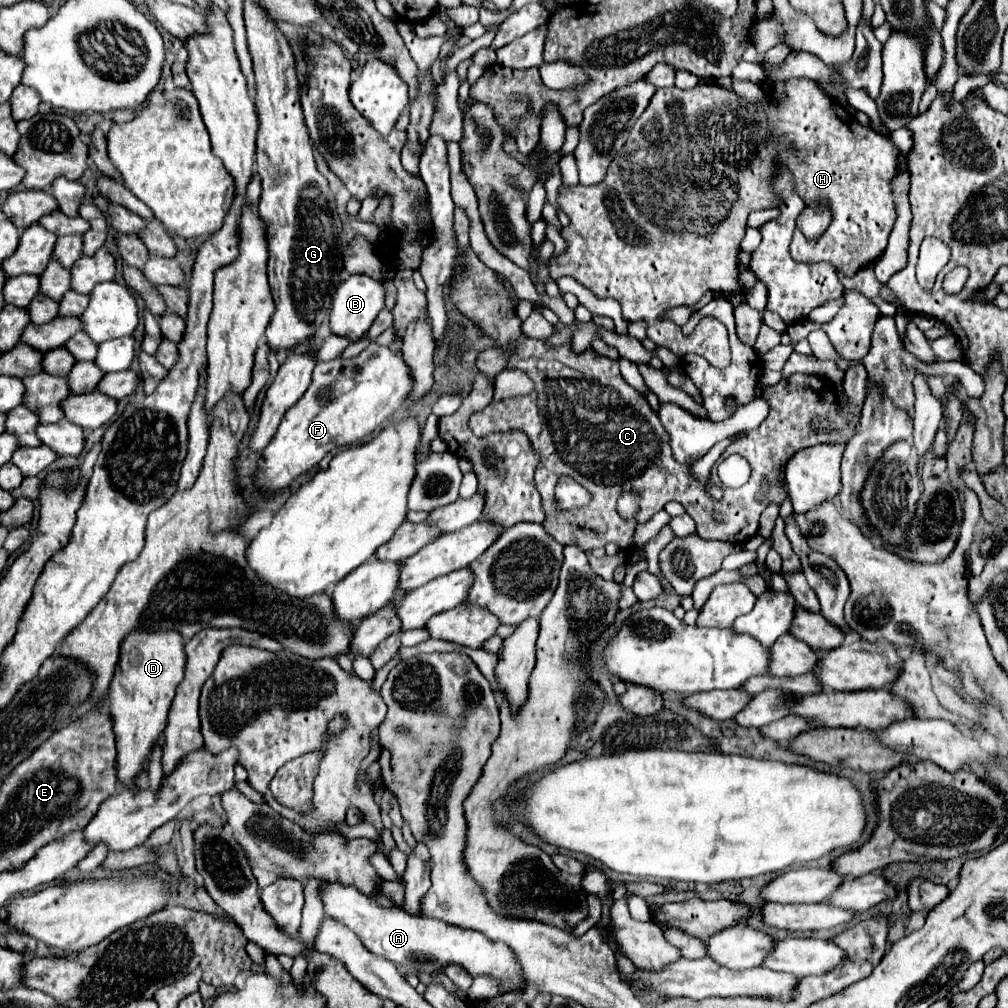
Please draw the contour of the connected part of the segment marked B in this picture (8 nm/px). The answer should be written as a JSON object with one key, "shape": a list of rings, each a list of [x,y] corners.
{"shape":[[[350,276],[342,282],[334,294],[332,310],[330,310],[330,332],[348,340],[360,340],[368,328],[372,326],[378,312],[384,308],[384,286],[368,276]]]}

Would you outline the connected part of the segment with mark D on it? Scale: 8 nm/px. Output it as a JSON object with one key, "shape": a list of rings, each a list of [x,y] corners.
{"shape":[[[178,632],[132,634],[124,638],[120,660],[110,684],[108,712],[114,720],[116,736],[116,778],[128,790],[138,790],[136,776],[144,770],[152,748],[164,736],[168,710],[174,700],[176,686],[184,678],[184,640]]]}

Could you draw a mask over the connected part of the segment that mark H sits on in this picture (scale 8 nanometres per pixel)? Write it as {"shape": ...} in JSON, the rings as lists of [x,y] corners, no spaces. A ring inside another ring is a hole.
{"shape":[[[792,78],[786,80],[786,98],[784,100],[776,100],[776,106],[780,108],[780,112],[760,112],[760,108],[748,108],[748,104],[744,104],[744,100],[740,100],[740,96],[736,96],[734,92],[728,92],[720,86],[706,86],[706,84],[698,84],[692,90],[680,90],[676,86],[670,88],[658,88],[656,94],[652,96],[648,108],[642,112],[642,116],[636,120],[636,124],[630,130],[630,138],[626,140],[624,148],[618,152],[620,158],[614,158],[612,164],[608,166],[608,172],[604,176],[602,182],[594,184],[594,186],[560,186],[558,190],[558,208],[564,210],[570,218],[570,224],[562,228],[562,238],[566,242],[566,250],[560,256],[552,256],[548,260],[548,270],[552,280],[558,280],[562,276],[572,276],[576,278],[580,284],[584,284],[586,288],[590,288],[598,298],[614,298],[620,302],[622,306],[622,318],[626,322],[646,322],[646,334],[652,342],[656,342],[658,346],[666,346],[668,350],[672,350],[676,356],[686,356],[686,354],[698,354],[704,356],[708,362],[722,362],[728,364],[730,362],[730,348],[728,348],[728,332],[726,327],[716,318],[707,316],[704,317],[696,326],[694,331],[684,336],[680,332],[680,326],[670,322],[666,318],[666,310],[672,310],[676,306],[682,304],[696,304],[708,290],[712,292],[722,292],[722,294],[730,294],[730,292],[740,292],[740,284],[738,284],[738,252],[740,252],[740,242],[744,238],[744,230],[746,230],[746,218],[752,210],[762,210],[762,208],[774,208],[778,204],[778,198],[772,190],[772,176],[776,170],[776,162],[784,162],[794,180],[796,180],[796,192],[798,196],[808,204],[808,206],[818,206],[818,204],[828,204],[828,208],[832,210],[834,218],[832,224],[828,226],[828,230],[824,232],[824,236],[820,240],[808,242],[805,236],[795,229],[792,241],[790,244],[790,254],[797,262],[816,263],[816,262],[830,262],[836,270],[844,272],[844,276],[854,276],[864,264],[872,262],[874,258],[878,258],[888,244],[888,236],[894,228],[894,220],[896,220],[896,202],[892,196],[892,186],[890,182],[894,180],[896,172],[898,172],[898,146],[870,130],[868,126],[858,124],[858,120],[848,118],[848,112],[832,98],[828,98],[824,94],[824,90],[820,90],[820,86],[808,78]]]}

